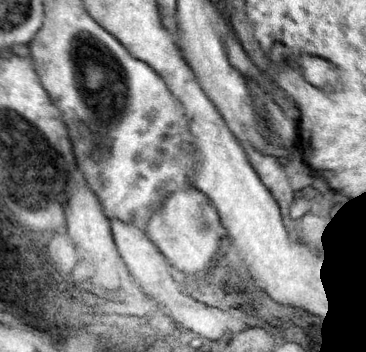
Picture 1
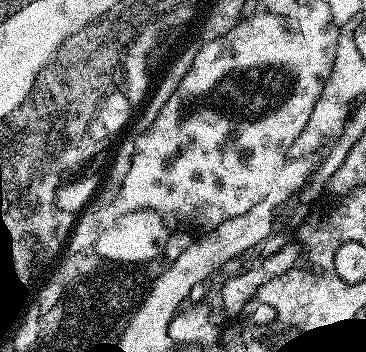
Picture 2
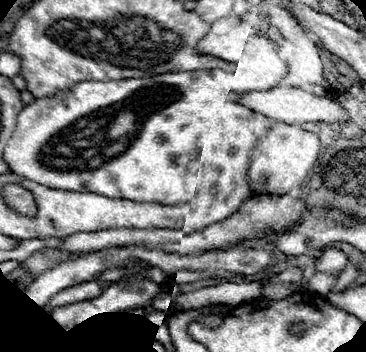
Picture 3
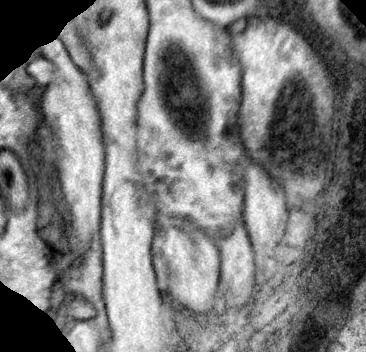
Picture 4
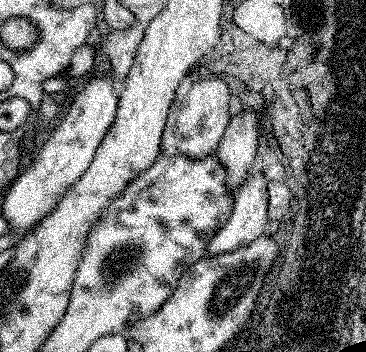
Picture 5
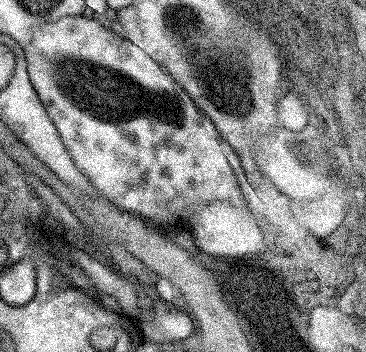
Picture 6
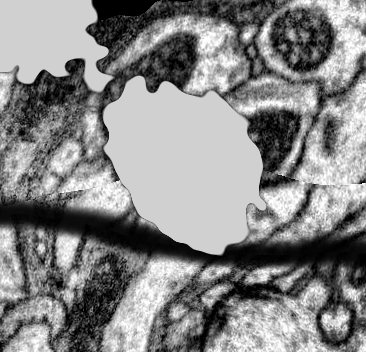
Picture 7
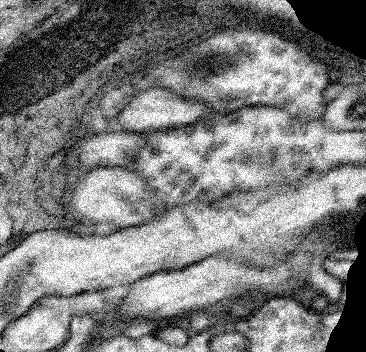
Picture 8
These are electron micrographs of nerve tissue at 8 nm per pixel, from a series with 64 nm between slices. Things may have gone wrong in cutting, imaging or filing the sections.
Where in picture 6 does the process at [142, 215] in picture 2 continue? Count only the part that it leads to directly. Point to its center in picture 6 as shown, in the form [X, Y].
[221, 230]

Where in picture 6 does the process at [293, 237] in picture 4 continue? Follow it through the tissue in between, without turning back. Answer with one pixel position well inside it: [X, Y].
[291, 113]

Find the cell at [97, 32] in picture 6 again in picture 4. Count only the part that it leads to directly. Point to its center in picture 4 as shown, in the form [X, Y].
[188, 154]

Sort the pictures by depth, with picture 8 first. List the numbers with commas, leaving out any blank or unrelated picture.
8, 5, 4, 1, 7, 3, 6, 2

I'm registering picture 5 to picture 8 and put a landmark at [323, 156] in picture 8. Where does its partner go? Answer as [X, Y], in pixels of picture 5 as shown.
[87, 307]

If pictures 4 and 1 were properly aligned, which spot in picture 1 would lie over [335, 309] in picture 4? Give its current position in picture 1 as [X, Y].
[72, 346]

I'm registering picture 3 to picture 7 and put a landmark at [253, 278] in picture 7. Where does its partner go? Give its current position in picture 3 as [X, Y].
[240, 293]

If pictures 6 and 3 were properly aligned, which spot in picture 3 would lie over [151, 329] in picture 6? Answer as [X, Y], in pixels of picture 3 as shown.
[319, 283]

